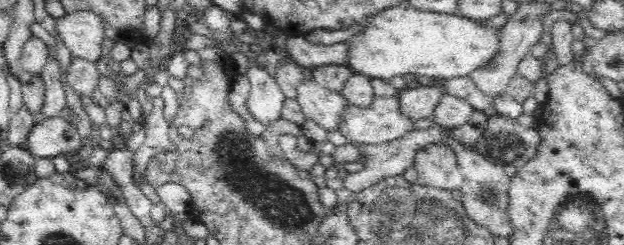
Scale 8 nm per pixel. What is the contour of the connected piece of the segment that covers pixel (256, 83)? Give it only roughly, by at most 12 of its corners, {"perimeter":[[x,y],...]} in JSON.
{"perimeter":[[253,57],[248,111],[268,126],[281,116],[285,94]]}

